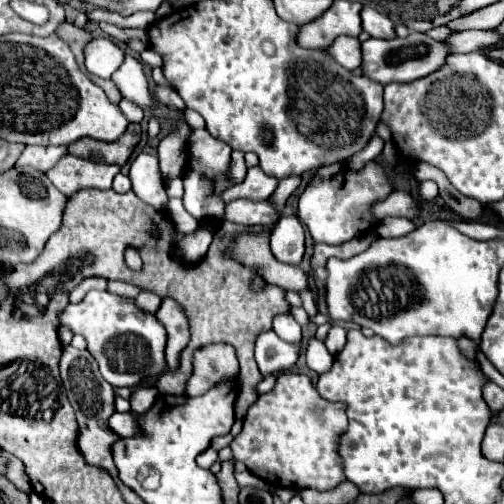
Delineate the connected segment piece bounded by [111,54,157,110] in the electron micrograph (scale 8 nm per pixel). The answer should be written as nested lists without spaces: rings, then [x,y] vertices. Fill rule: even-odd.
[[[127,54],[125,62],[123,62],[121,68],[113,74],[111,80],[117,84],[117,88],[121,90],[123,98],[133,100],[133,102],[139,104],[143,110],[157,106],[157,102],[153,100],[153,94],[151,94],[151,90],[149,90],[147,78],[145,78],[145,74],[143,74],[141,62],[137,62],[133,56]]]

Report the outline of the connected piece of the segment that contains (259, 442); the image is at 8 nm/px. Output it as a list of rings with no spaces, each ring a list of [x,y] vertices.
[[[283,374],[277,378],[277,386],[261,394],[259,400],[249,408],[243,430],[233,438],[231,450],[233,458],[243,462],[249,472],[259,476],[271,486],[283,486],[289,490],[303,490],[303,488],[317,488],[317,490],[331,490],[345,480],[341,458],[337,456],[337,442],[341,434],[347,430],[345,406],[325,402],[317,390],[313,388],[311,380],[303,374]]]

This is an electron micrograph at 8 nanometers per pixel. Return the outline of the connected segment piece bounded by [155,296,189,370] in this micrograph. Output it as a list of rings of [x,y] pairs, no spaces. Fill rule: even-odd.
[[[169,296],[169,298],[163,300],[163,304],[155,312],[155,316],[159,318],[159,322],[167,330],[165,356],[167,356],[169,370],[177,370],[179,368],[179,354],[189,344],[189,320],[187,320],[187,314],[185,314],[185,310],[181,310],[181,304],[177,304]]]

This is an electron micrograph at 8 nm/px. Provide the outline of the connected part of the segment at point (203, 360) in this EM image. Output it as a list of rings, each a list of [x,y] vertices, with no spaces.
[[[209,344],[199,348],[195,352],[193,366],[193,376],[189,378],[186,389],[189,397],[201,396],[209,388],[217,386],[217,382],[223,382],[225,378],[237,380],[239,376],[239,362],[235,350],[223,344]]]

